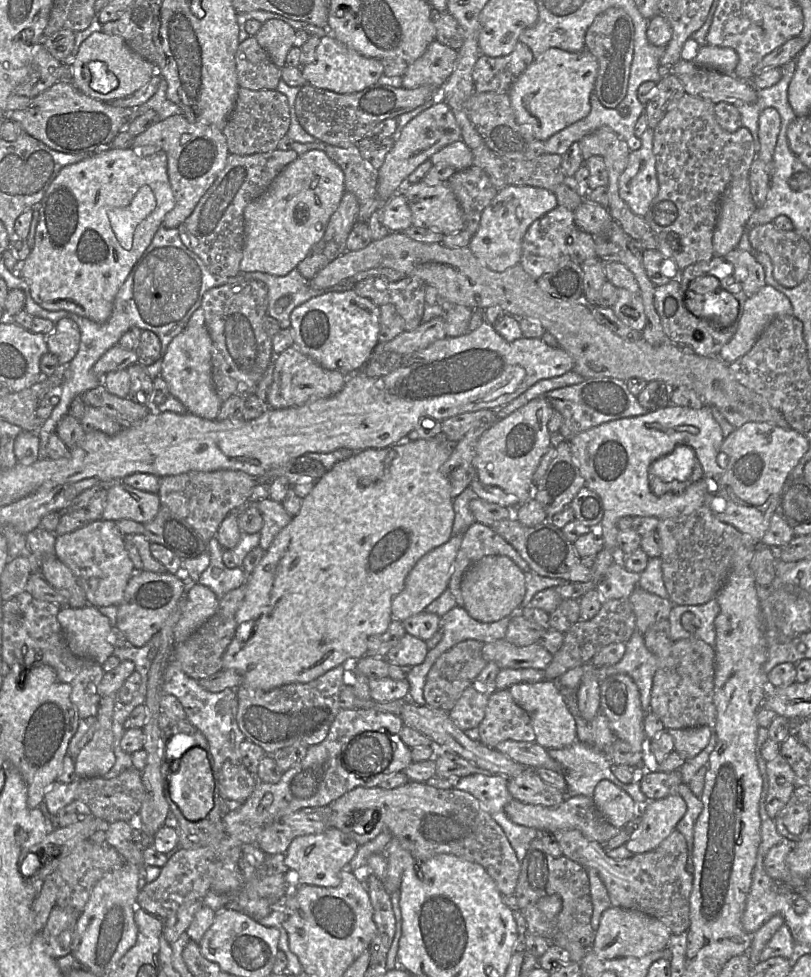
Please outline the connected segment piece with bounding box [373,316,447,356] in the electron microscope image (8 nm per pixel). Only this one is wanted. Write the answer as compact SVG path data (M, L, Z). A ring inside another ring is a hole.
M439 316L426 323L421 323L421 325L412 331L403 331L389 342L379 342L373 354L396 352L401 356L406 356L425 349L445 337L447 337L445 332L445 320L444 317Z

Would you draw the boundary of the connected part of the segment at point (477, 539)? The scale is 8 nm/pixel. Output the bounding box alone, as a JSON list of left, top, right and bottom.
[448,522,531,607]

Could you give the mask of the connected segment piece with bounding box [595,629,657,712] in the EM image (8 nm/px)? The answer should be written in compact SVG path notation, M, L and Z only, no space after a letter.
M636 629L625 643L626 649L622 659L616 664L596 668L595 675L599 685L608 676L616 673L629 675L637 685L642 709L650 710L653 677L657 670L657 658L644 643L644 636Z

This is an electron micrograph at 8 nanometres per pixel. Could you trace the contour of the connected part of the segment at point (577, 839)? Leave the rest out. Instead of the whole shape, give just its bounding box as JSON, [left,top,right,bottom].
[551,829,693,935]

